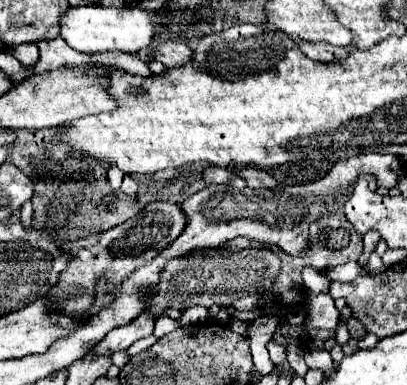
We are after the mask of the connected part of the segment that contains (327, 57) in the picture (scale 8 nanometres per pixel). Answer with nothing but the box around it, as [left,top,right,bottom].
[296,40,350,62]

